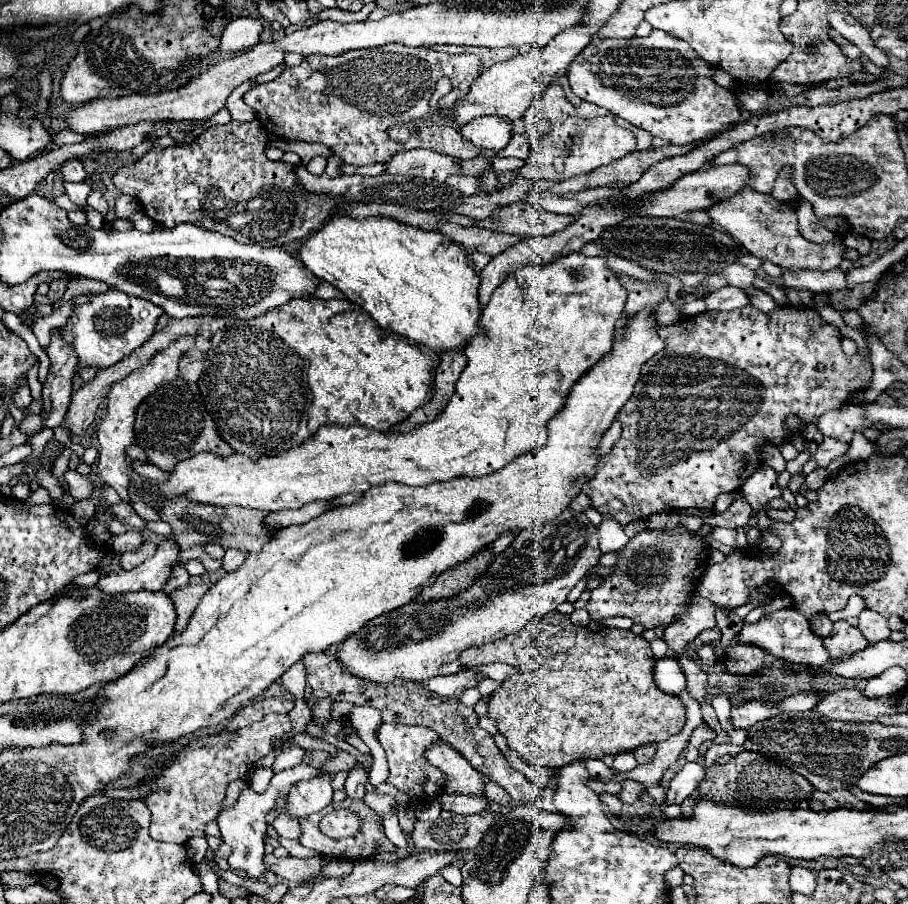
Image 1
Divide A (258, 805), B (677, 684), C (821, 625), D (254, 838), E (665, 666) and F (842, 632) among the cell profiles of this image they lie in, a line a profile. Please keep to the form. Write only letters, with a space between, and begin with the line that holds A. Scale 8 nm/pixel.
A D
B E
C
F

